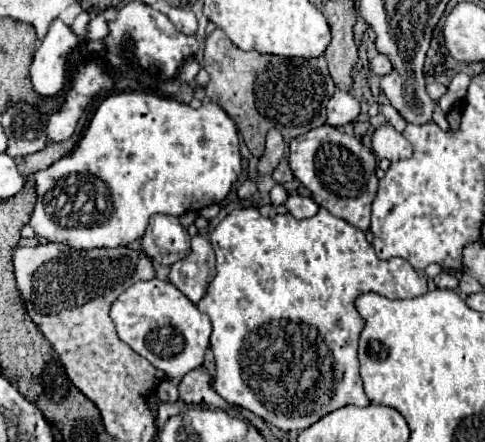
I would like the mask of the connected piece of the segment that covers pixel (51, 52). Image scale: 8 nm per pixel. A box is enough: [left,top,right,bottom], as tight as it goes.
[30,19,78,95]

